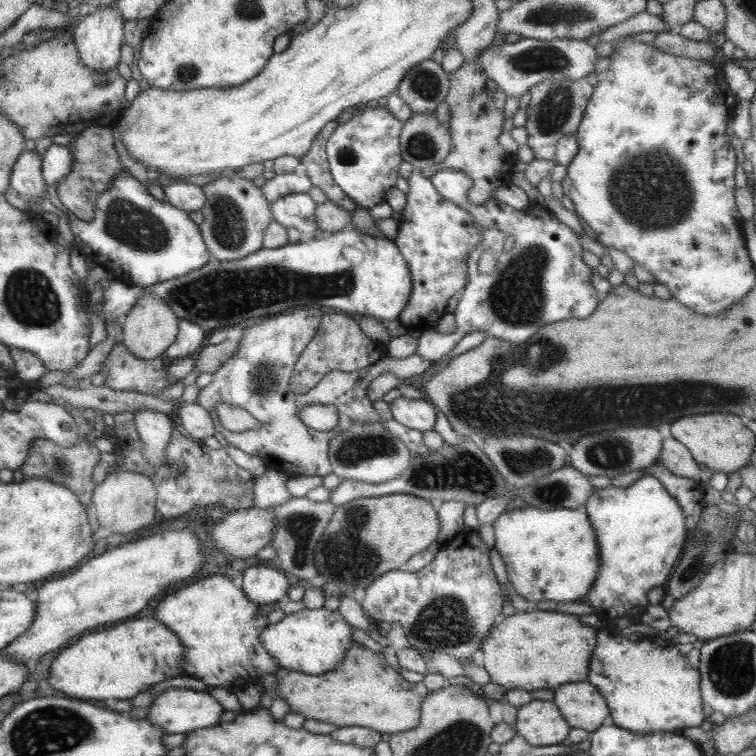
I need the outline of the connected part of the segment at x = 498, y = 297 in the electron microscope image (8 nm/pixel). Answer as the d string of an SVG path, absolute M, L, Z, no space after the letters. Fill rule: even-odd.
M437 167L428 172L431 184L446 201L455 203L475 219L481 228L481 240L465 260L468 277L462 295L453 311L453 332L441 334L433 328L418 336L416 354L432 364L453 349L465 334L482 330L487 336L521 344L533 336L539 326L565 318L587 318L601 297L597 296L589 276L595 269L583 263L583 248L575 232L561 223L545 207L531 201L525 210L515 210L495 198L476 205L467 200L467 188L459 170ZM513 237L513 248L505 250L505 239ZM491 250L495 267L489 274L477 271L479 254Z

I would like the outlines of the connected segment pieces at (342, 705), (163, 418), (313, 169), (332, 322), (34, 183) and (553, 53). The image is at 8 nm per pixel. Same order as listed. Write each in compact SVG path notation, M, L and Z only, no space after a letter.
M351 640L343 660L333 670L318 675L277 668L277 696L288 704L287 712L299 713L305 719L313 718L337 727L363 726L381 734L395 734L417 726L421 700L428 690L420 682L408 682L391 669L381 652L370 650Z
M139 409L132 413L134 425L141 443L143 457L149 465L165 464L165 449L168 448L169 437L173 434L173 426L167 414L149 409Z
M337 121L327 122L325 126L317 133L313 139L309 151L299 157L301 170L309 177L311 184L319 188L325 196L326 200L330 200L333 204L337 204L343 210L352 214L357 204L351 202L347 198L347 194L343 194L343 190L335 185L328 169L328 162L325 153L327 139L337 126Z
M343 312L322 313L322 317L313 338L299 354L290 374L288 390L292 394L306 394L316 387L332 371L343 373L359 371L384 356L385 344L373 341L365 336L356 317L347 317Z
M24 149L13 163L10 172L10 191L19 196L31 198L44 198L45 181L41 175L41 158L36 150Z
M520 37L517 42L499 44L499 46L487 46L475 60L483 69L483 72L506 96L515 96L519 99L533 85L553 79L557 81L575 81L583 78L594 70L598 55L593 46L589 46L585 40L570 38L553 38L539 40L536 38Z

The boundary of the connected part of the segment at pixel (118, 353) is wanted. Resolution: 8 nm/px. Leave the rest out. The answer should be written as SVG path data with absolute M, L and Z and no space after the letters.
M119 342L112 346L99 372L106 374L103 386L112 390L150 396L161 393L177 382L168 376L168 370L167 368L164 370L163 360L160 357L154 360L136 358Z

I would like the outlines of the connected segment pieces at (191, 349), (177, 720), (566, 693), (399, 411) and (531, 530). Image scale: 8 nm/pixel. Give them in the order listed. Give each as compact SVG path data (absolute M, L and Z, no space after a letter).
M185 319L178 322L175 340L167 347L165 354L173 359L185 359L186 356L197 354L205 340L206 331Z
M168 687L151 700L147 710L145 717L147 721L151 721L153 725L157 725L157 728L163 729L165 734L179 734L217 725L224 708L205 690L195 691L184 687Z
M569 682L553 691L553 703L570 728L593 732L609 716L605 700L589 682Z
M400 396L387 404L398 424L419 432L433 430L437 412L429 400Z
M526 507L504 510L495 518L495 522L492 522L491 526L494 530L493 548L499 552L504 562L508 582L513 582L513 588L517 590L519 596L523 596L525 600L535 600L535 602L539 602L540 600L551 600L551 602L579 602L579 600L583 600L583 596L589 592L589 586L593 584L593 580L595 580L595 576L597 576L599 559L597 559L597 541L595 541L595 533L593 533L593 527L591 527L591 523L589 523L589 517L587 517L585 508L539 510L533 507Z

